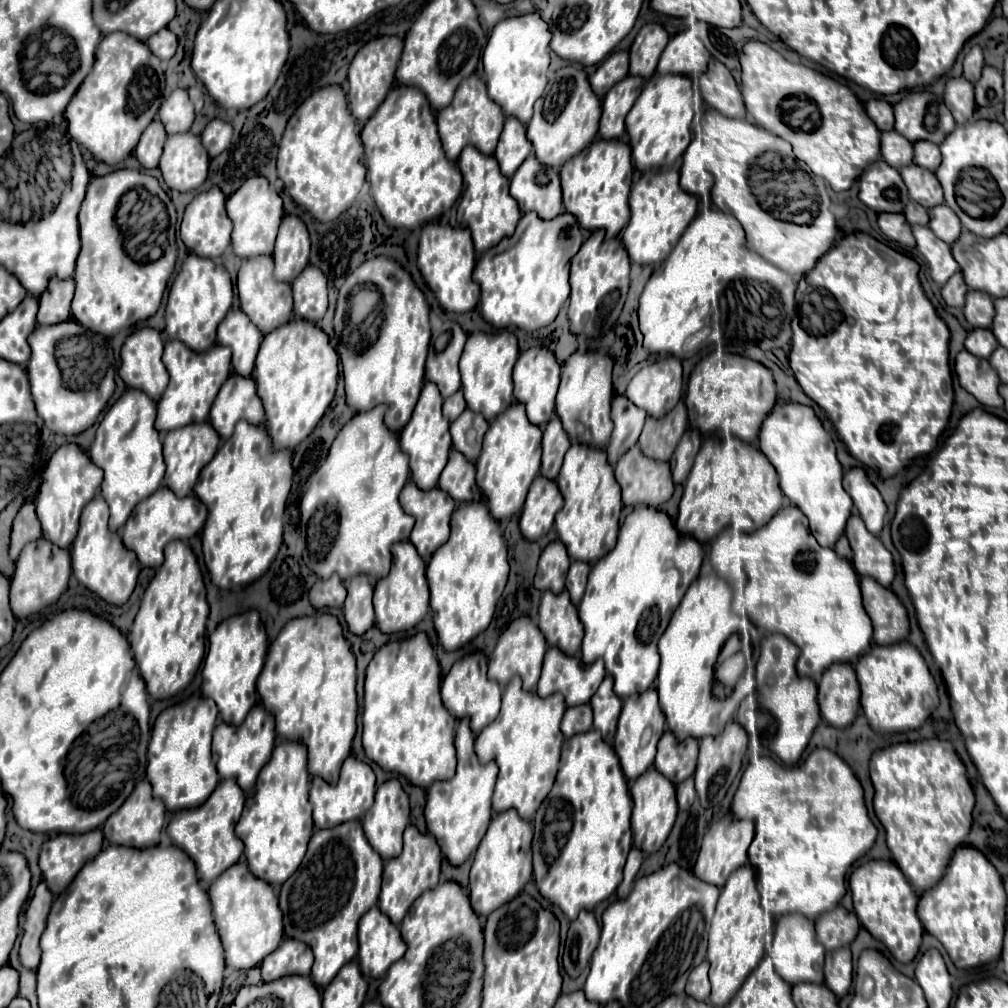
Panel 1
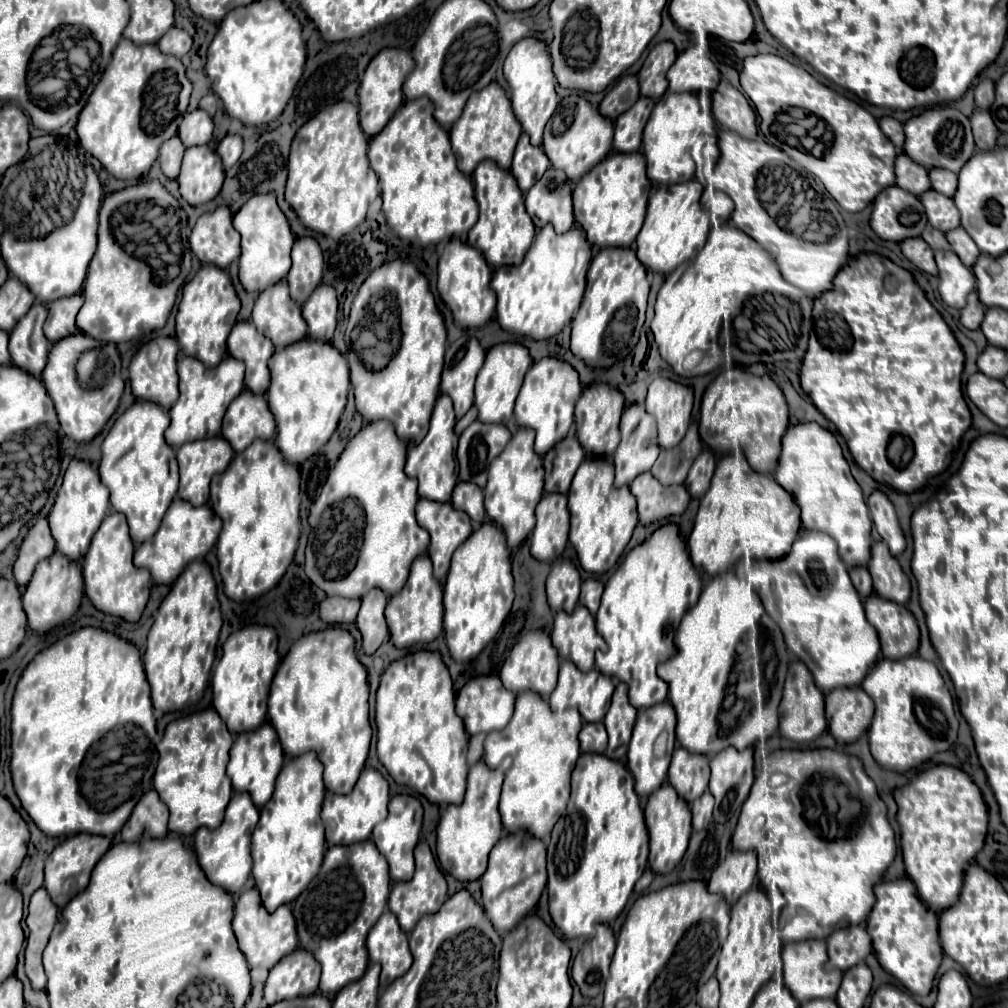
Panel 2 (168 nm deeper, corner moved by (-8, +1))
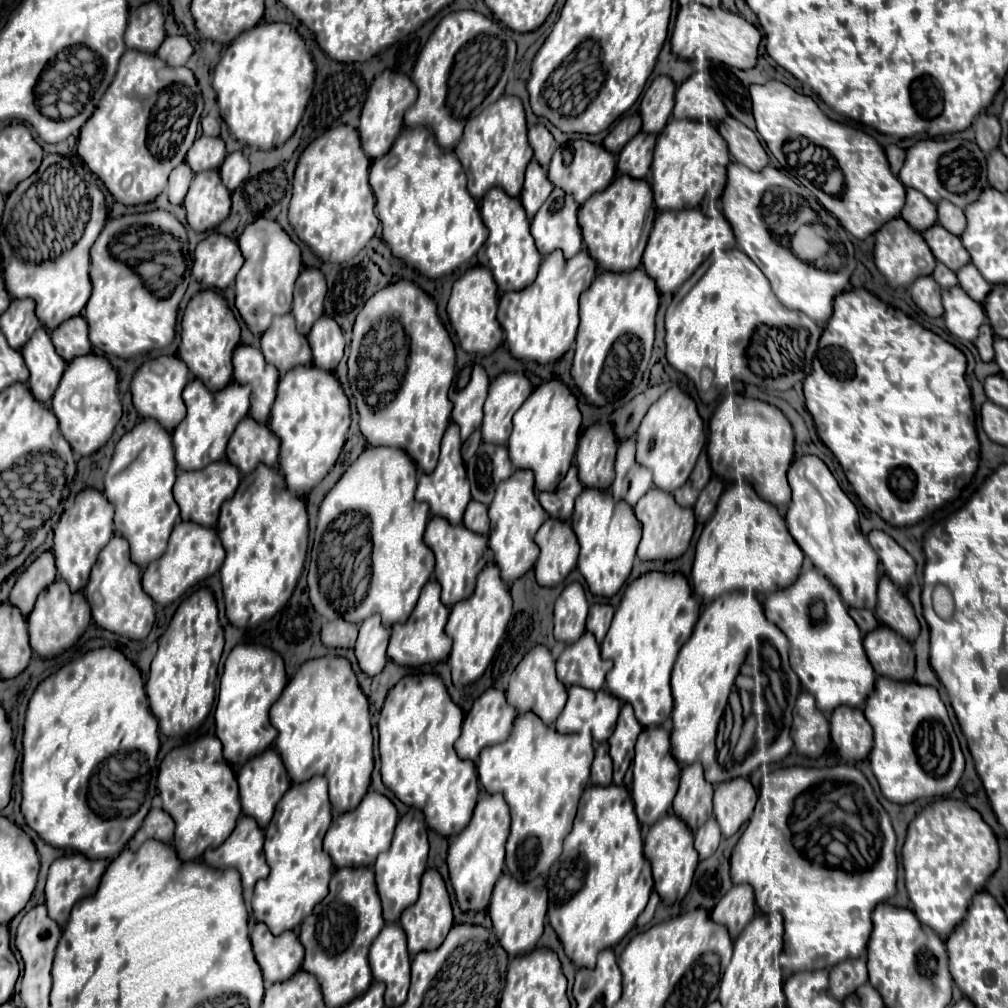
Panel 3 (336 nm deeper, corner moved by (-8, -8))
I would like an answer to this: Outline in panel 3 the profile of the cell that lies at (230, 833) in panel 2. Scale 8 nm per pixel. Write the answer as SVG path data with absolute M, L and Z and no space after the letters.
M242 816L236 824L236 830L230 834L230 838L212 850L206 850L204 862L212 868L224 870L224 868L236 868L242 874L242 886L244 890L252 890L254 884L260 878L266 878L270 868L266 864L264 852L264 832L258 826L258 822L248 816Z

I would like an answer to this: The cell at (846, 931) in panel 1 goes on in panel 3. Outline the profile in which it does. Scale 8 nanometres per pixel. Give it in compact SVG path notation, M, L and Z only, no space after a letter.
M864 958L844 960L830 968L830 996L838 1002L844 1002L858 986L868 982L868 970Z

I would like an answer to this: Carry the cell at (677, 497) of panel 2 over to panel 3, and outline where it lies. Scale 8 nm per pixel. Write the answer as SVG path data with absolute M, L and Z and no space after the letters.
M650 488L646 496L634 506L636 518L642 522L642 540L638 546L638 558L640 560L676 560L680 558L692 540L694 534L694 512L692 508L682 508L674 502L672 494L660 494L660 490Z

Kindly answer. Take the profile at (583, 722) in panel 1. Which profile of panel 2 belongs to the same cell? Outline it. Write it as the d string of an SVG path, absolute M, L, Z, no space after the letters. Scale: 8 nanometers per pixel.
M602 721L584 723L578 737L580 737L582 751L596 751L596 753L604 753L606 751L608 737L606 737L606 729L604 729Z

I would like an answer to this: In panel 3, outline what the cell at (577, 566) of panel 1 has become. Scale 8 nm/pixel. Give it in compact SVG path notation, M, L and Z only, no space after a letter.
M594 604L594 606L590 606L586 630L592 632L598 642L602 642L606 632L608 632L608 628L610 628L612 616L614 616L614 608L608 606L608 604Z

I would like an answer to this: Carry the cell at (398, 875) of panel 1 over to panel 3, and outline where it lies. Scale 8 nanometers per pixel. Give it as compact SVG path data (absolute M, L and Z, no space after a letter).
M426 870L422 876L422 888L420 888L420 898L414 906L404 910L400 918L400 926L404 928L408 936L408 952L410 956L416 956L418 952L424 950L436 950L442 946L444 938L448 936L452 928L452 908L450 908L450 898L444 886L444 880L436 870Z

